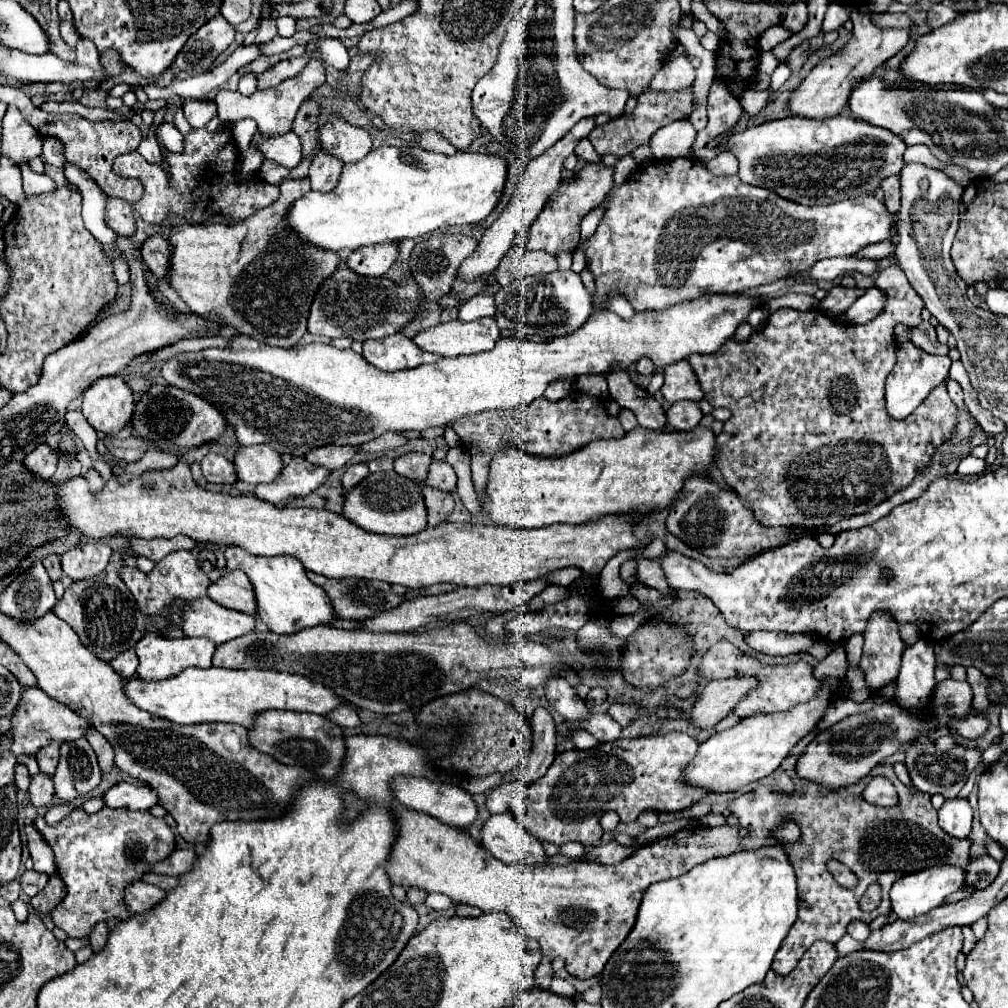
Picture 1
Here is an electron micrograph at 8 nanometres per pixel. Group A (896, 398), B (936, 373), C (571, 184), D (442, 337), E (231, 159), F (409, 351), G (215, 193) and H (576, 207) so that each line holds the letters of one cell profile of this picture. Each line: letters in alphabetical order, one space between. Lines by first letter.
A B
C H
D
E G
F

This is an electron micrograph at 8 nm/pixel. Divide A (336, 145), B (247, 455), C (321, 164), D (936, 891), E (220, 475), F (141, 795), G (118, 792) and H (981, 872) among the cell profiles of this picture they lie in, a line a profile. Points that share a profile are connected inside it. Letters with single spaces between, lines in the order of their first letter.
A
B
C
D
E
F G
H

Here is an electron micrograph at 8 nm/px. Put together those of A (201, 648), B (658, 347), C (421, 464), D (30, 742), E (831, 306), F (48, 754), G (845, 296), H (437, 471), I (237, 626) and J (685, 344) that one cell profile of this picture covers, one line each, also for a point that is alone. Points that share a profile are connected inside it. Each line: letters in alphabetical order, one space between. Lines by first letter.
A
B J
C
D
E G
F
H
I

